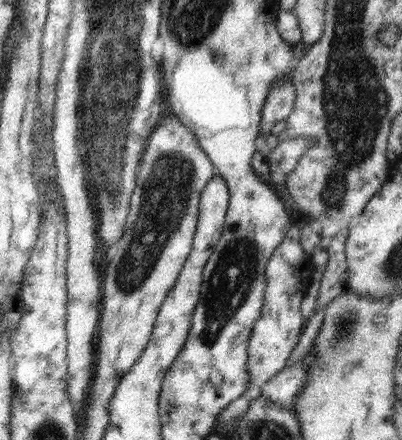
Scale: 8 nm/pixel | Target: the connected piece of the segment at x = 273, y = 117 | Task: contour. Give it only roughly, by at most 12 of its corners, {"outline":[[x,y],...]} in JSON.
{"outline":[[289,74],[262,108],[262,136],[291,114],[296,99]]}

